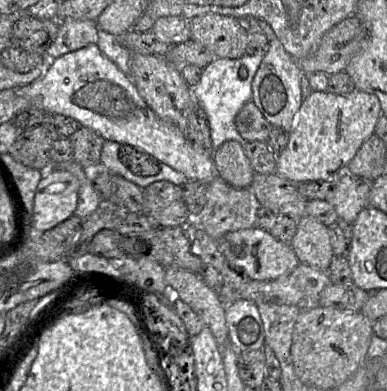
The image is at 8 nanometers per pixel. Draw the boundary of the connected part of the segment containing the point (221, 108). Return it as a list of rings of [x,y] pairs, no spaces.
[[[265,52],[237,59],[215,58],[203,68],[199,82],[192,88],[197,104],[206,113],[212,146],[215,149],[226,141],[237,141],[242,147],[247,141],[240,135],[235,125],[235,118],[241,108],[252,98],[252,81],[263,60]]]

